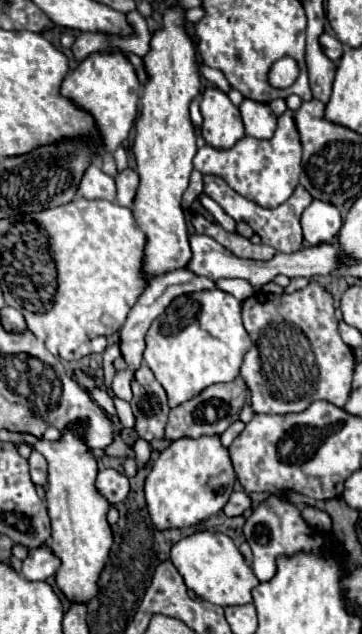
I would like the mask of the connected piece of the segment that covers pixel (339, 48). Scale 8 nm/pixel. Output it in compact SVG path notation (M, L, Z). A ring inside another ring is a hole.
M323 33L323 35L319 37L319 43L321 43L325 55L327 55L331 61L339 61L339 57L341 57L341 53L343 53L343 43L341 43L337 37L333 37L333 35L329 35L329 33Z

